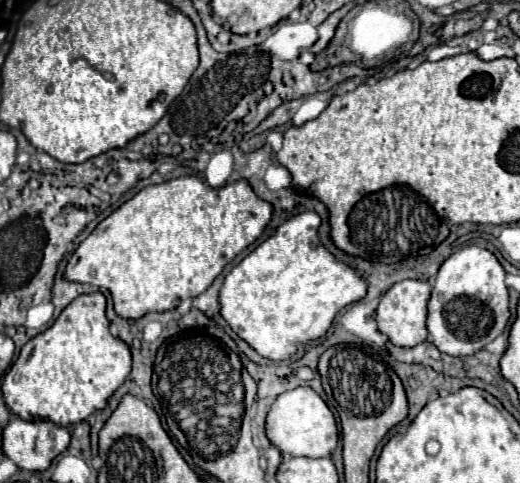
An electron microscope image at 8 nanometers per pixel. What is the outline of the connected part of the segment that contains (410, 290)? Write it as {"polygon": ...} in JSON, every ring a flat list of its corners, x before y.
{"polygon":[[403,280,403,282,393,284,379,298,379,306,375,310,375,322,377,322,377,328,389,338,391,344,401,346,401,348,413,348,427,338,425,316,427,316,429,294,431,294,431,286,427,282,423,282,423,280]]}

